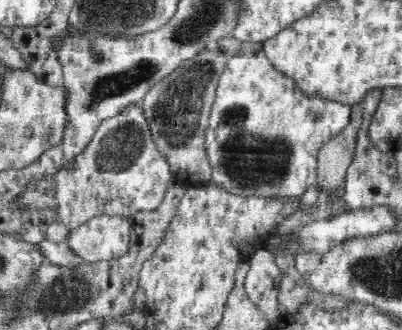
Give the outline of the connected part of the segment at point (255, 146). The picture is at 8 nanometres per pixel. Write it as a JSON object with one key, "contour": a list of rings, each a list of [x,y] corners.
{"contour":[[[263,50],[252,52],[252,54],[238,54],[238,56],[228,57],[226,68],[223,69],[222,76],[219,77],[214,102],[207,120],[206,152],[212,167],[211,181],[216,185],[224,187],[227,192],[239,194],[240,196],[266,196],[267,198],[302,197],[311,186],[317,184],[318,154],[320,148],[346,127],[348,120],[350,120],[350,111],[350,105],[341,104],[320,96],[309,96],[309,94],[303,92],[295,83],[294,78],[283,74],[281,70],[277,70],[274,67],[274,64],[266,58],[266,53]]]}

